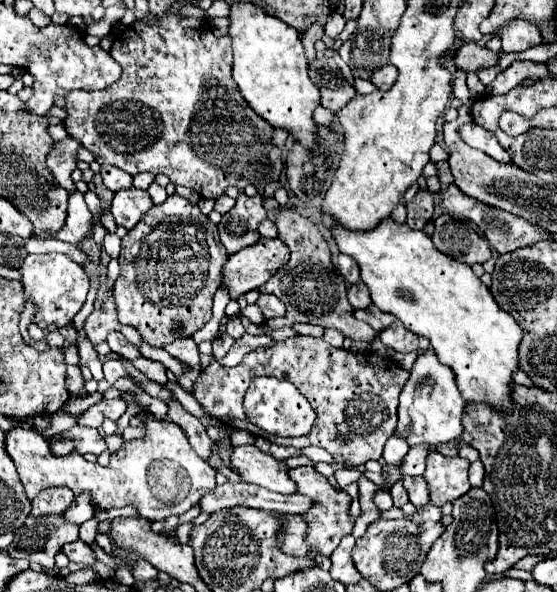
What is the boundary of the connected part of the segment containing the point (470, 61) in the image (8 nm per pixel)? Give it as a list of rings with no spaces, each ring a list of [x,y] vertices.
[[[468,42],[464,44],[458,52],[456,52],[456,66],[462,68],[464,72],[478,72],[482,68],[490,68],[498,64],[498,54],[476,44],[476,42]]]

